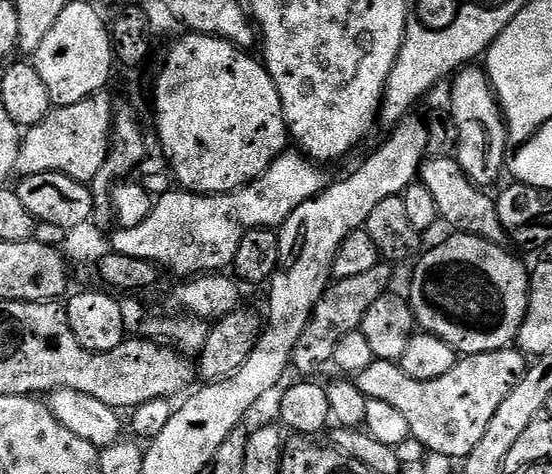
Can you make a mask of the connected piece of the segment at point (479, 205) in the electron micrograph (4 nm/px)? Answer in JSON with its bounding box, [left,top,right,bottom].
[418,157,505,244]

